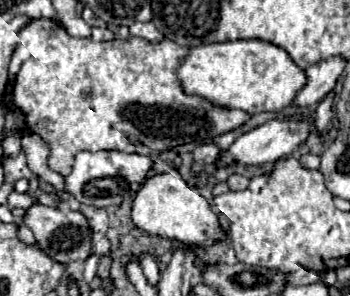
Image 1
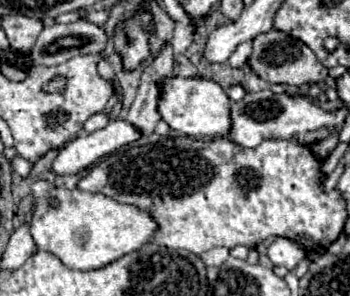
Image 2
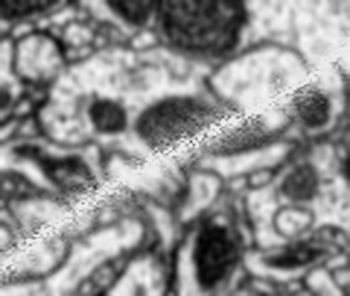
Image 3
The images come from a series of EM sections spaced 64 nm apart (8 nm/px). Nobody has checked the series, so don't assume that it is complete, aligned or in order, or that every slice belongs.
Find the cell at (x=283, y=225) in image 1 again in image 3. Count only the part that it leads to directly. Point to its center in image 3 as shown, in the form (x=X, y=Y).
(x=315, y=181)

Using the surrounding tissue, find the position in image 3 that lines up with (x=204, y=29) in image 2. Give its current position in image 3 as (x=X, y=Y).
(x=136, y=255)

